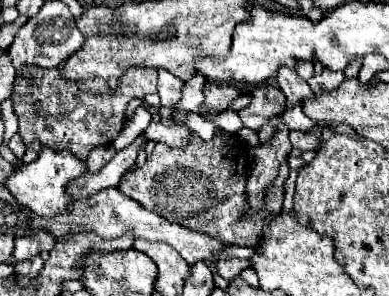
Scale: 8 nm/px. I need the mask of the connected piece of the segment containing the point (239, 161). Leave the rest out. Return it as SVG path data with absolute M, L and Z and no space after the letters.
M216 129L214 139L210 141L190 133L190 143L186 147L172 149L166 143L158 143L142 167L126 171L118 183L118 189L142 207L178 225L208 233L228 245L258 247L258 235L262 233L266 219L282 213L284 181L288 179L288 173L290 167L284 161L278 169L278 177L264 191L264 207L258 213L252 213L246 195L246 179L250 177L250 171L246 169L244 149L238 147L238 143L234 145L234 141L228 141L222 135L222 129Z

